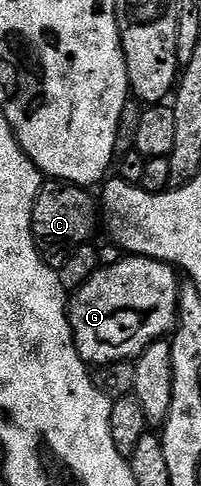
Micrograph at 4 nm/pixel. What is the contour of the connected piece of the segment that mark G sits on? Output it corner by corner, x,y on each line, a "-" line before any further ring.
126,255
111,267
99,266
92,278
73,292
68,303
70,328
74,334
74,348
88,365
111,363
112,361
137,360
148,345
158,339
166,339
178,325
178,293
180,275
168,263
149,259
143,255

